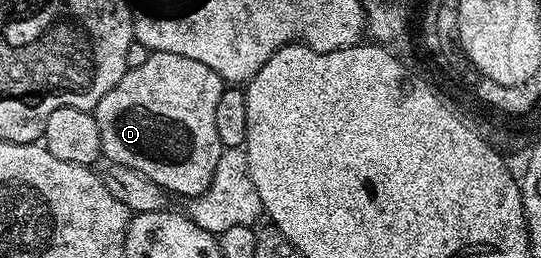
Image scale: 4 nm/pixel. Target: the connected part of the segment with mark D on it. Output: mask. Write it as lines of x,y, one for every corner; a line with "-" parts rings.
153,51
140,68
127,70
125,76
94,105
92,113
96,128
100,128
102,158
107,163
136,168
136,172
148,176
148,180
156,180
163,190
171,195
179,194
183,200
199,198
208,184
212,184
216,164
220,164
224,149
220,135
216,133
216,104
223,89
222,78
212,72
208,64
188,60
188,56
176,56
176,52

